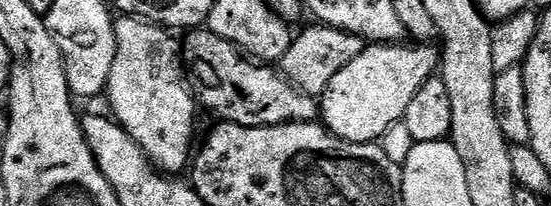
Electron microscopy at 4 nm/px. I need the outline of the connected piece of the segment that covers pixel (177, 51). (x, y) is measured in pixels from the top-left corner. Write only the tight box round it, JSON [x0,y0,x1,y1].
[105,17,197,177]

